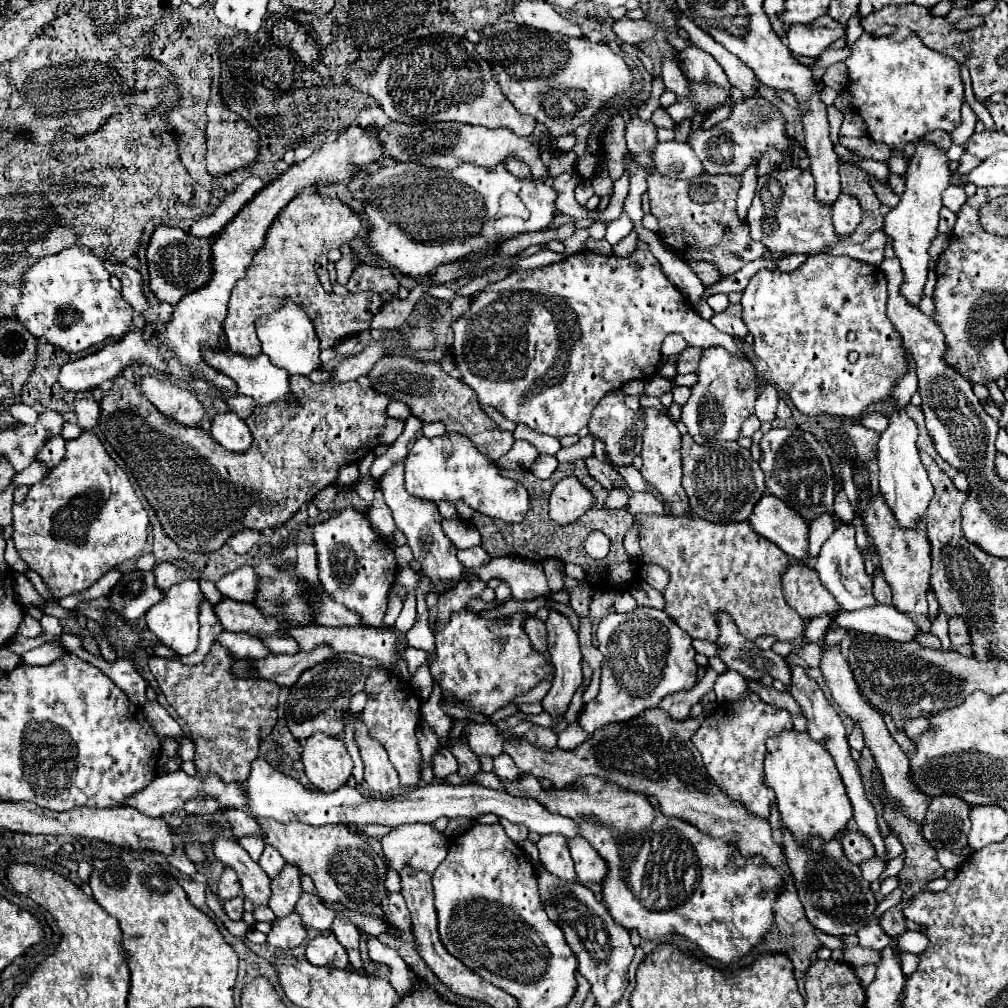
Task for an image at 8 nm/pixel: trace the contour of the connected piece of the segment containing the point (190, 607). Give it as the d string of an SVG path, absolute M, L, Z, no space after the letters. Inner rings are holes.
M183 580L181 584L173 584L169 592L165 592L165 598L159 604L151 606L149 612L145 614L147 628L175 652L193 654L199 642L199 604L201 600L203 600L203 592L195 580Z

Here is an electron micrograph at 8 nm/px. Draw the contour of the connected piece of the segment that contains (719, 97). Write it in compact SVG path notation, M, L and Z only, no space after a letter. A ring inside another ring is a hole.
M689 82L691 88L693 88L693 94L695 94L695 104L701 106L703 112L707 112L707 108L711 106L721 106L723 102L729 100L729 92L717 88L717 86L709 86L709 84L693 84Z

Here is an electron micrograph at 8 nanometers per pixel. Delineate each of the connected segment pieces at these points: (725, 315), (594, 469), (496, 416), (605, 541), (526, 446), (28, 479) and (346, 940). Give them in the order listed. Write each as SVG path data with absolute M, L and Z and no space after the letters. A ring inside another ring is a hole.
M729 304L729 308L725 312L711 316L711 322L713 322L713 326L717 326L717 330L731 334L731 336L745 338L749 332L741 318L741 304Z
M589 456L587 460L585 460L585 464L587 464L587 470L589 470L589 474L593 474L593 478L597 478L597 482L601 482L607 490L611 488L611 486L625 486L625 482L623 482L623 478L619 476L619 472L613 468L613 466L609 466L609 464L605 464L605 462L599 462L595 456Z
M483 406L483 410L485 410L501 428L505 428L505 430L513 430L513 428L515 428L515 426L511 424L511 420L507 420L497 408L493 408L493 406Z
M593 530L593 534L589 534L587 538L585 538L585 550L587 550L587 554L591 556L591 558L595 558L595 560L601 560L601 558L605 558L607 556L607 552L609 552L609 538L603 534L603 532L599 532L599 530Z
M515 440L513 448L509 450L509 458L499 458L499 468L527 468L535 462L539 452L525 440Z
M35 460L31 466L27 466L25 470L21 470L21 472L13 478L13 484L15 484L15 486L21 486L21 484L35 484L35 482L39 482L41 478L45 478L47 472L49 472L49 468L47 468L43 462Z
M337 918L331 926L333 934L337 936L339 944L347 950L355 950L359 948L359 940L361 940L361 934L357 930L357 926L353 926L349 920L343 920L343 918Z

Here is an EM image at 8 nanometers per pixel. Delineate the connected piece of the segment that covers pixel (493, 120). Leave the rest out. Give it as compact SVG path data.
M433 34L427 38L419 38L419 40L411 40L405 42L401 46L395 46L379 64L379 68L375 72L369 74L359 74L359 72L351 72L349 74L349 84L361 92L371 94L379 106L383 108L383 112L393 120L393 122L405 122L405 124L413 124L413 122L467 122L467 124L479 124L479 126L487 126L487 128L509 128L513 130L517 136L531 136L533 128L535 128L535 118L529 118L521 112L517 112L511 102L505 98L501 86L497 86L497 82L493 80L491 74L491 64L485 62L477 50L475 44L465 40L465 38L453 38L453 36L445 36L445 34Z

